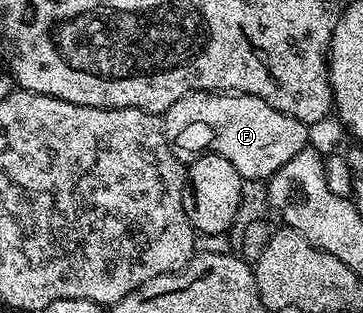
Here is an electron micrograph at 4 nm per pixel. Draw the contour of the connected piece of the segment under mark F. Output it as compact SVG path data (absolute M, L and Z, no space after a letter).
M189 93L184 99L176 99L161 119L168 147L172 147L176 159L189 163L206 153L215 153L228 159L246 183L265 182L308 145L308 127L303 121L292 119L264 99L249 97L247 93Z

